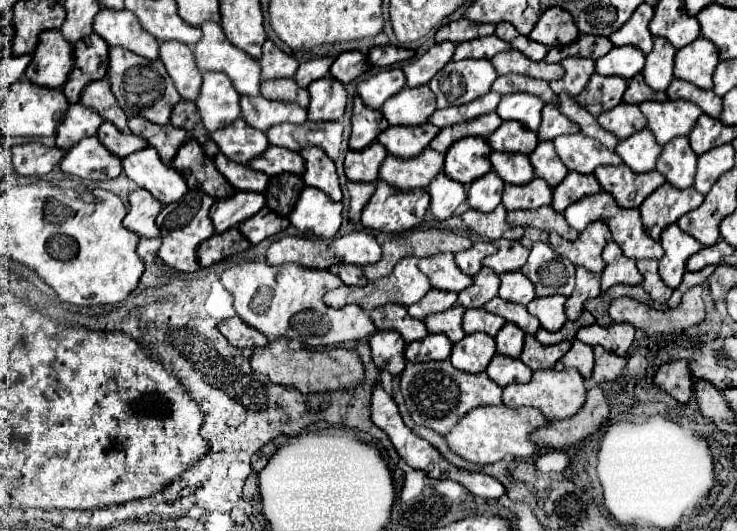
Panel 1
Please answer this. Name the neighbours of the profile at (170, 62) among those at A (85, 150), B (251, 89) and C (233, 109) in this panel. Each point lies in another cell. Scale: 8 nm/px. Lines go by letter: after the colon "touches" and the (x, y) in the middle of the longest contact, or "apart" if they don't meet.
A: apart
B: touches (195, 60)
C: touches (200, 87)

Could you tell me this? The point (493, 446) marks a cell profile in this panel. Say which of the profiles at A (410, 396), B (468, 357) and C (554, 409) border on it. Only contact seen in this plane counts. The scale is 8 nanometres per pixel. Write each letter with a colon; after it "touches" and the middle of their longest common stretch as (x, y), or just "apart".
A: touches (469, 410)
B: apart
C: touches (529, 407)

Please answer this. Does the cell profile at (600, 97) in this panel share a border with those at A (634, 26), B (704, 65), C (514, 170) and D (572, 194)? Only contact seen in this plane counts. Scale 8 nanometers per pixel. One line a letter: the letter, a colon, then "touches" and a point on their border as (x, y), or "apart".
A: apart
B: apart
C: apart
D: apart

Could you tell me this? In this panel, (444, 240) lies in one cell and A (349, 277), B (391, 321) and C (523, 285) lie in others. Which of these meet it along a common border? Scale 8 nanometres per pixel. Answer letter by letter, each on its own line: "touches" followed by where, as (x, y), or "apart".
A: touches (364, 274)
B: apart
C: apart

